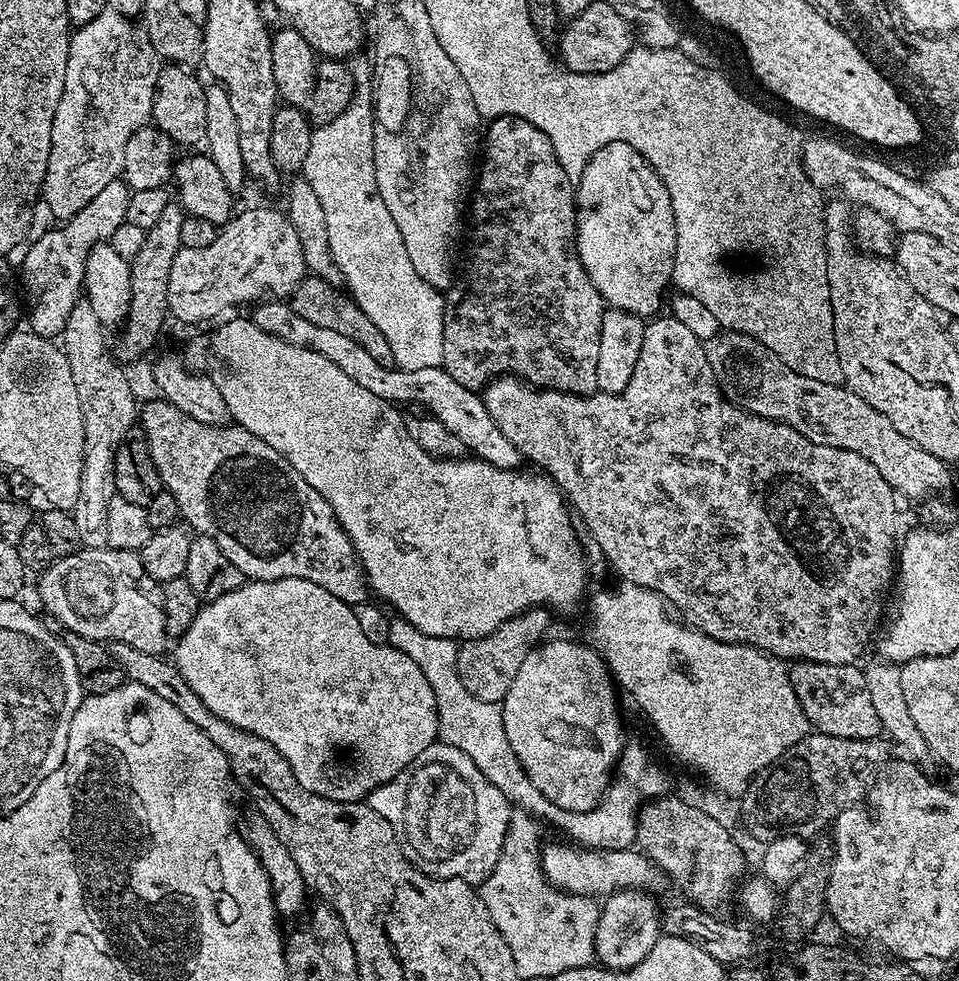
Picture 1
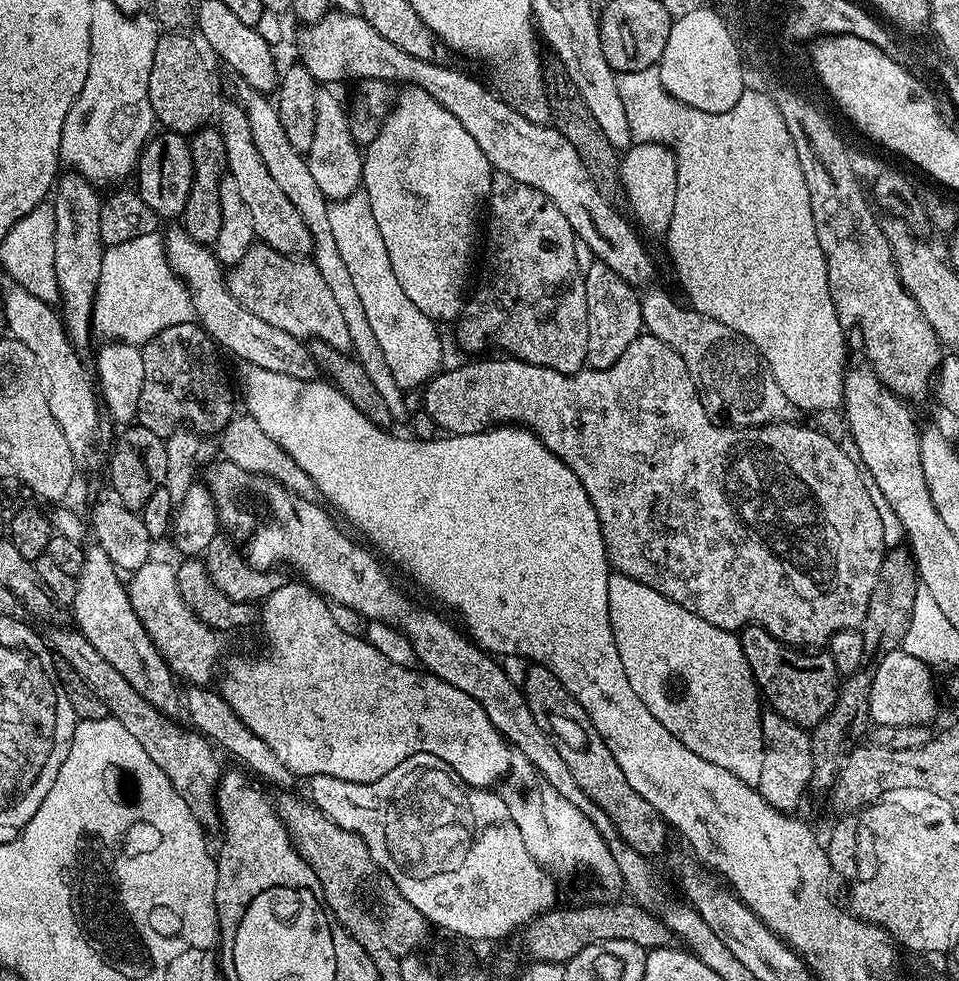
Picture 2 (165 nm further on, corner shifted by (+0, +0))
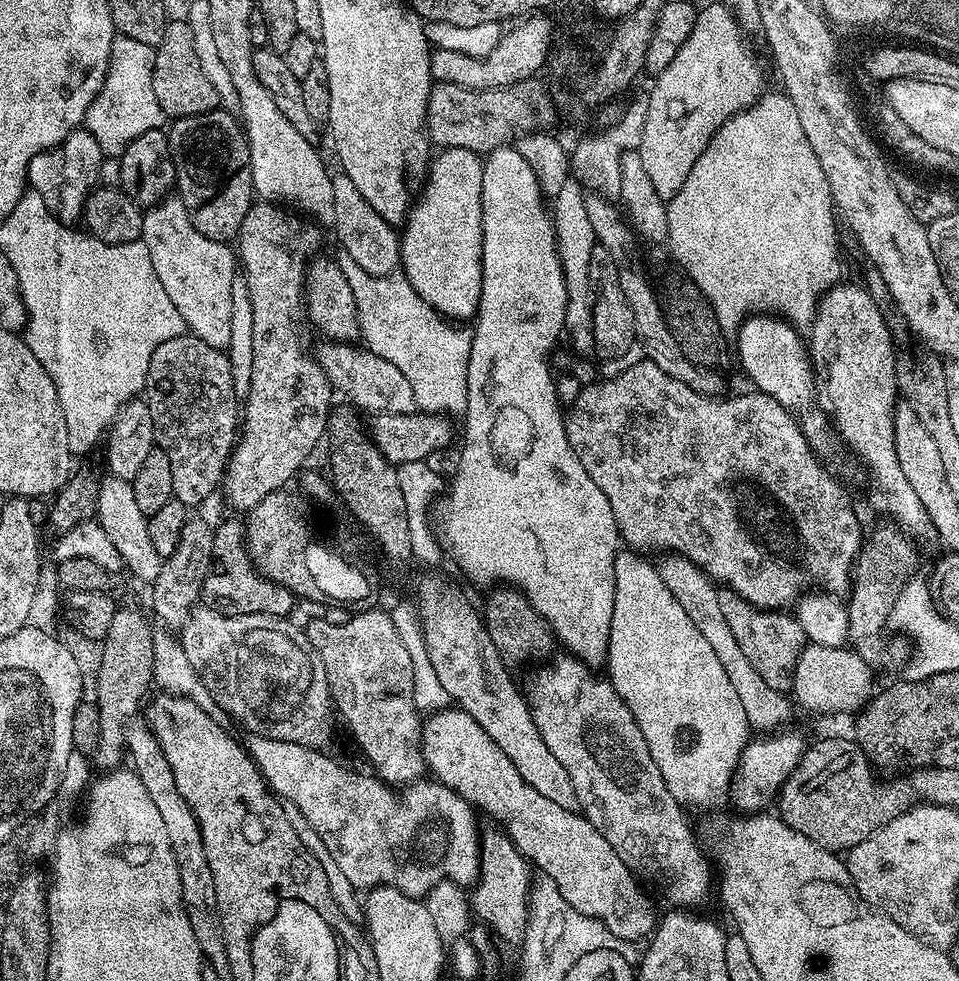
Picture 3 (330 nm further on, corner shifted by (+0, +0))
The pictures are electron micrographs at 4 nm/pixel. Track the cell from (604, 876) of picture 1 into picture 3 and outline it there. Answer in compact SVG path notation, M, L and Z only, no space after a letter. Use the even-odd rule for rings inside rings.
M249 735L246 740L246 749L248 755L256 764L257 770L264 778L264 783L268 785L269 789L283 803L293 804L298 806L298 810L302 812L306 821L310 822L310 826L318 832L322 838L323 845L329 850L330 855L334 858L334 863L339 865L339 869L346 874L346 878L350 878L350 882L357 890L370 890L378 884L385 884L386 886L394 886L398 890L402 890L407 896L414 896L417 898L427 897L428 891L434 886L438 886L438 882L449 880L461 886L472 886L477 883L480 874L480 850L482 847L482 828L481 825L476 825L476 816L472 813L474 811L473 805L465 800L461 793L457 792L455 788L449 788L447 784L441 784L436 778L420 778L415 782L409 783L403 789L401 796L396 796L397 789L384 783L383 780L377 778L375 775L367 774L368 776L359 776L356 772L347 772L346 769L340 765L335 764L328 756L323 756L323 751L307 748L301 744L294 742L282 742L274 738L266 738L265 736Z

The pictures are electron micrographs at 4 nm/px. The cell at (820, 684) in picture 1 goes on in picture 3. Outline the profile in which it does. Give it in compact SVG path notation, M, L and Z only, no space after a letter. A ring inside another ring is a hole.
M725 591L721 595L722 614L726 614L726 622L730 626L730 634L738 638L738 646L746 659L753 664L754 670L762 674L762 678L774 690L787 693L792 687L792 672L806 643L802 626L795 615L784 610L759 608L738 595L737 592Z

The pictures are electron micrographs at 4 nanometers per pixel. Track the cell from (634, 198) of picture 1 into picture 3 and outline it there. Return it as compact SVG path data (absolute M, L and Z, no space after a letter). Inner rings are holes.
M708 4L697 11L694 30L690 38L682 42L678 54L674 54L674 62L670 62L670 66L666 66L661 72L655 73L656 85L647 93L646 136L642 138L639 153L654 181L654 188L666 202L673 200L678 190L682 190L686 178L690 178L690 170L694 170L694 162L702 158L708 143L715 138L716 131L730 117L737 116L765 95L764 72L760 69L760 60L744 39L744 29L725 4Z

